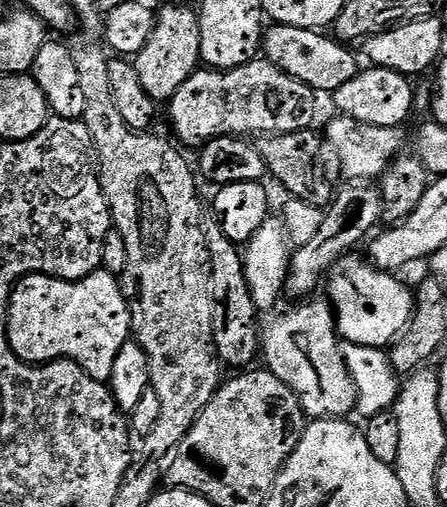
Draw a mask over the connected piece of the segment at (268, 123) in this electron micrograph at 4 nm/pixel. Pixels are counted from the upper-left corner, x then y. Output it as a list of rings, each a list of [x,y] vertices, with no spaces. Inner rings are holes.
[[[258,59],[248,61],[243,67],[234,69],[198,68],[197,72],[187,79],[187,83],[183,83],[179,91],[175,91],[175,95],[167,102],[167,109],[169,109],[169,121],[173,124],[172,136],[182,146],[200,147],[212,137],[297,133],[300,129],[310,128],[314,124],[313,116],[317,113],[317,100],[319,100],[318,94],[311,87],[287,75],[269,61]]]

